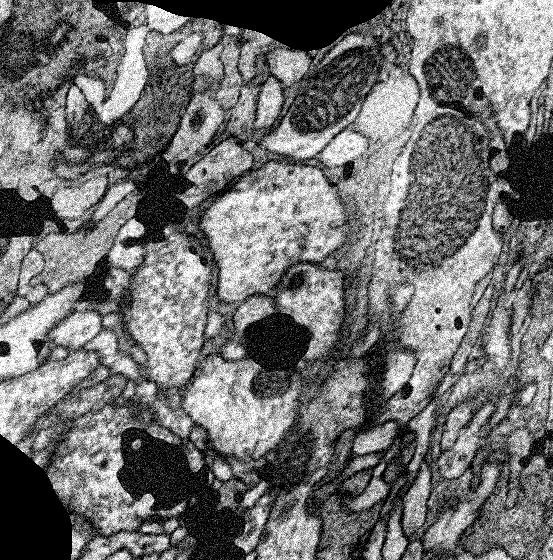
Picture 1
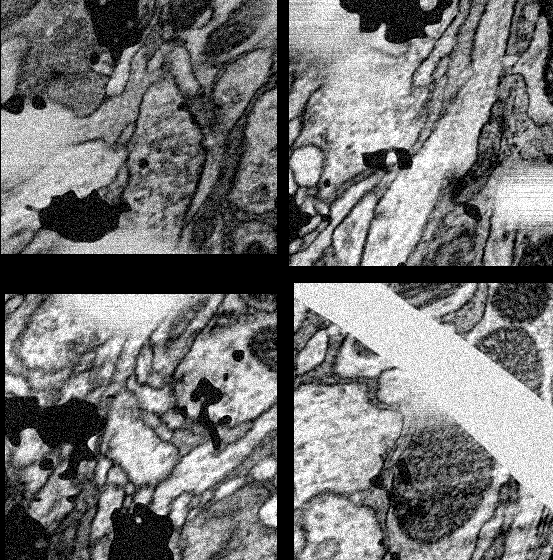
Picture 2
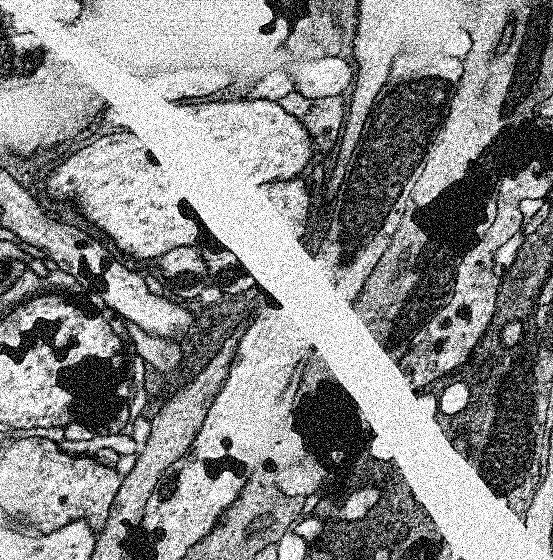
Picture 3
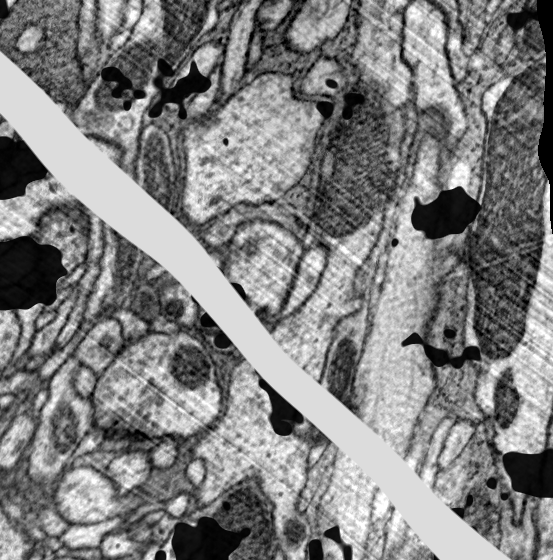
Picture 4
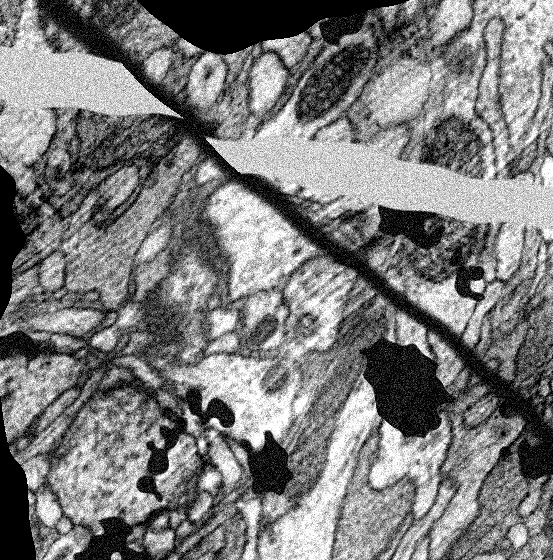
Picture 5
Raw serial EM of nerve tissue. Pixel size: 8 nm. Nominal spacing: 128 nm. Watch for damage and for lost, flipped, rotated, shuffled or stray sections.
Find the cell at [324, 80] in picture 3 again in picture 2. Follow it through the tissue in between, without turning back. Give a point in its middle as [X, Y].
[395, 385]

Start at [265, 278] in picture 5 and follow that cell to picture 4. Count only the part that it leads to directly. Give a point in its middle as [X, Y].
[258, 147]

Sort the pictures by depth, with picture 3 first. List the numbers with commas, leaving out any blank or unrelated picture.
3, 5, 1, 2, 4

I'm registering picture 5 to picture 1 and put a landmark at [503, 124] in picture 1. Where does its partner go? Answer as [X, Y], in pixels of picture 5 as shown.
[512, 124]

